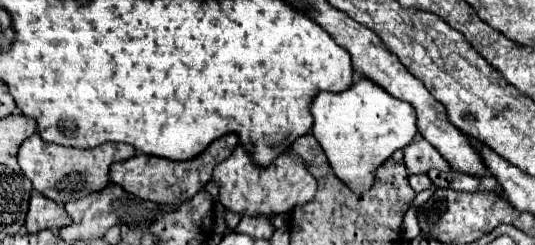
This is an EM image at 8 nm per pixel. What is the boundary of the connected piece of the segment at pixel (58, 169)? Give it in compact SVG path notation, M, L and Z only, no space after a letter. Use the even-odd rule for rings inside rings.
M38 133L28 137L20 151L18 151L18 163L24 171L24 175L32 181L32 187L42 193L48 199L54 199L56 203L66 203L80 199L92 191L100 191L110 183L108 169L116 161L126 161L134 157L136 149L124 143L104 143L92 149L76 149L76 147L64 147L54 143L44 143Z

